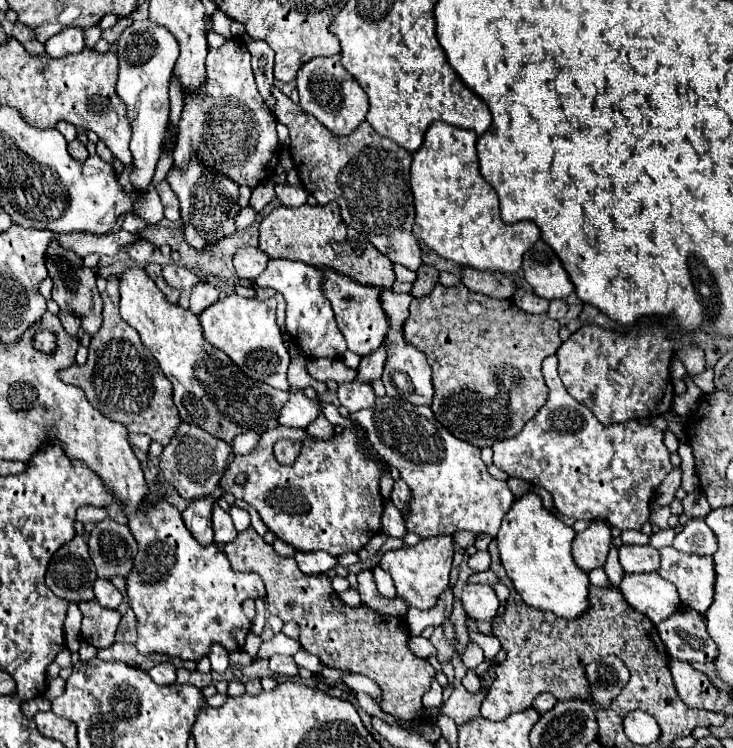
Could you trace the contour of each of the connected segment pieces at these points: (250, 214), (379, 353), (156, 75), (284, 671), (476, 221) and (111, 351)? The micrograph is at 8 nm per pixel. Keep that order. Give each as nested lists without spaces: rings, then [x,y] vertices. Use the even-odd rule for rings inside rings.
[[[246,206],[246,208],[240,210],[240,214],[236,216],[236,228],[238,228],[238,230],[246,230],[246,228],[254,222],[254,218],[256,218],[256,212],[254,212],[250,206]]]
[[[382,342],[382,346],[372,352],[372,356],[364,356],[362,362],[360,362],[360,368],[358,368],[358,380],[362,382],[372,382],[376,378],[382,376],[382,370],[384,370],[384,364],[388,360],[388,350],[386,350],[386,342]]]
[[[152,20],[134,22],[118,38],[120,72],[118,72],[116,92],[128,106],[128,118],[132,124],[130,150],[132,150],[132,158],[134,158],[134,164],[132,164],[134,172],[130,172],[130,178],[132,178],[136,190],[144,190],[150,184],[156,162],[160,158],[160,146],[164,140],[168,114],[170,114],[168,82],[170,82],[170,74],[174,70],[176,58],[178,58],[176,38],[166,28],[160,28],[160,24],[156,24]]]
[[[272,656],[268,662],[270,662],[270,670],[274,674],[290,676],[290,678],[298,676],[298,666],[296,666],[296,662],[290,656]]]
[[[436,122],[426,130],[424,144],[414,154],[410,170],[416,204],[414,236],[456,264],[512,274],[520,270],[522,256],[536,244],[540,230],[534,222],[502,222],[496,192],[488,188],[490,184],[478,170],[476,140],[474,130],[462,130],[446,122]]]
[[[108,278],[108,286],[102,292],[102,328],[94,334],[88,348],[88,362],[80,366],[80,388],[88,402],[100,410],[106,418],[122,422],[132,434],[148,434],[154,442],[168,446],[168,440],[176,434],[180,414],[172,402],[172,384],[160,372],[156,358],[140,342],[140,336],[118,314],[118,284],[116,278]]]

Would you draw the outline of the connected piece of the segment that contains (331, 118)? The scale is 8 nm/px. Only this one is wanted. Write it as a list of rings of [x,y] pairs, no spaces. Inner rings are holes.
[[[340,54],[330,56],[330,58],[308,60],[300,68],[296,82],[298,82],[298,94],[300,94],[302,110],[316,116],[334,134],[338,134],[338,136],[352,134],[358,128],[358,124],[366,120],[368,96],[360,88],[360,84],[356,84],[352,74],[346,72],[346,68],[340,64]]]

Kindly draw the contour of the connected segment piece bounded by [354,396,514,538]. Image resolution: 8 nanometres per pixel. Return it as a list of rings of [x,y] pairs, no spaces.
[[[382,396],[368,410],[354,414],[360,420],[374,450],[394,466],[412,488],[414,500],[406,518],[408,532],[422,538],[468,530],[472,534],[496,536],[504,514],[514,502],[508,484],[494,480],[480,458],[480,448],[452,436],[428,406],[414,406]]]

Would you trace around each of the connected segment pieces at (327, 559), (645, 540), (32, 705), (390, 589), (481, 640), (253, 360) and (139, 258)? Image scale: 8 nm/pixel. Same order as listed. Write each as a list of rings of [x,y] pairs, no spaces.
[[[296,552],[294,558],[304,574],[326,574],[338,564],[337,557],[328,556],[328,552]]]
[[[628,530],[628,532],[622,532],[622,536],[620,536],[620,538],[622,538],[622,542],[624,544],[649,544],[649,536],[642,534],[642,532],[632,532],[632,530]]]
[[[26,700],[26,702],[22,704],[22,714],[24,714],[26,718],[34,718],[34,714],[40,712],[40,710],[50,710],[50,702],[46,700],[46,702],[42,704],[40,700]]]
[[[376,566],[372,572],[374,572],[374,580],[376,580],[376,584],[378,584],[380,594],[386,596],[386,598],[394,598],[394,596],[396,596],[396,590],[394,590],[392,578],[390,578],[380,566]]]
[[[468,630],[468,636],[481,647],[485,660],[490,660],[497,651],[502,649],[500,642],[495,637],[477,634],[472,630]]]
[[[230,294],[200,314],[204,338],[216,348],[224,350],[232,362],[250,378],[260,380],[278,390],[290,390],[286,370],[290,354],[282,342],[276,326],[276,300],[248,300],[238,294]]]
[[[140,240],[128,248],[128,254],[138,262],[138,266],[146,266],[154,254],[154,246],[148,240]]]

